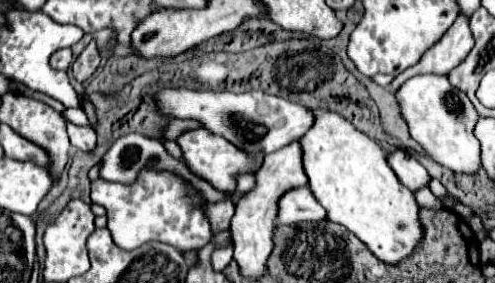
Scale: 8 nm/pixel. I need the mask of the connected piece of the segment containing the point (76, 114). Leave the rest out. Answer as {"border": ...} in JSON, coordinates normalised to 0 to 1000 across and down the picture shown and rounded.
{"border":[[[160,378],[160,385],[127,385],[123,399],[135,428],[147,428],[152,442],[180,442],[180,428],[172,420],[172,392]]]}

